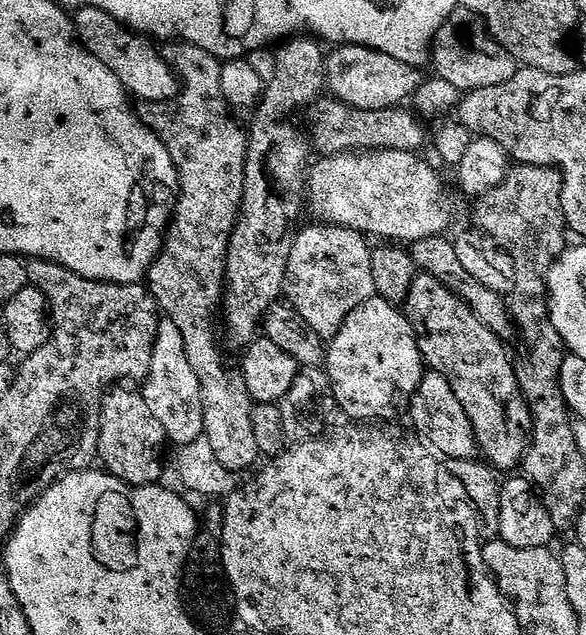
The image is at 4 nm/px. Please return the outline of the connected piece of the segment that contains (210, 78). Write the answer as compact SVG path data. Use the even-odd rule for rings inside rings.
M189 42L177 47L174 66L180 83L176 96L169 98L167 102L137 101L134 106L137 116L160 137L162 144L166 144L166 152L170 152L170 160L174 160L176 165L180 185L176 208L172 211L172 220L164 232L160 251L156 254L155 261L148 266L146 285L159 313L178 324L178 332L182 332L186 356L190 360L190 366L194 368L194 376L198 376L198 388L202 392L202 437L209 441L223 468L233 472L248 469L251 471L261 457L258 443L254 441L254 428L250 425L250 412L254 403L248 395L244 375L239 369L232 367L231 370L228 367L228 362L220 351L222 342L218 337L218 311L224 296L224 261L236 217L240 214L248 136L245 127L240 127L232 119L233 111L224 103L222 88L218 85L221 59L215 58L208 48L198 48Z

